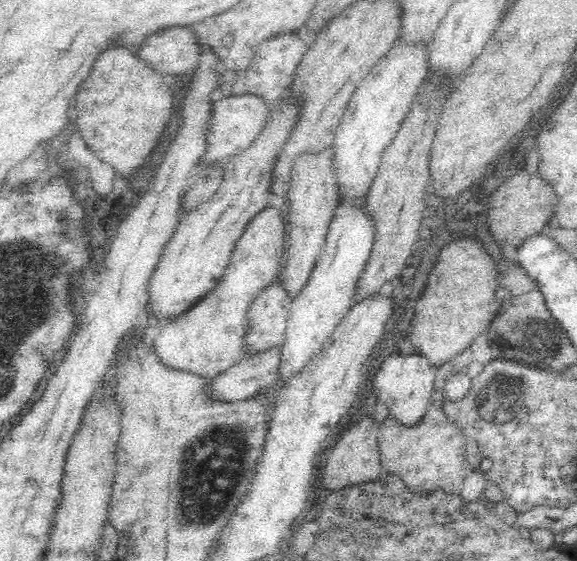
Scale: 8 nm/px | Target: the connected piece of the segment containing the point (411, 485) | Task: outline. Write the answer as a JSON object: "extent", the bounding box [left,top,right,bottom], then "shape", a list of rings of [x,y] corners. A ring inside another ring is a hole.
{"extent":[378,405,465,496],"shape":[[[432,405],[426,419],[417,428],[404,428],[391,416],[387,416],[380,424],[378,448],[383,479],[399,479],[411,496],[433,495],[435,491],[451,495],[461,493],[465,477],[463,439],[459,437],[459,433],[455,433],[455,429],[451,429],[451,422],[442,408]]]}

